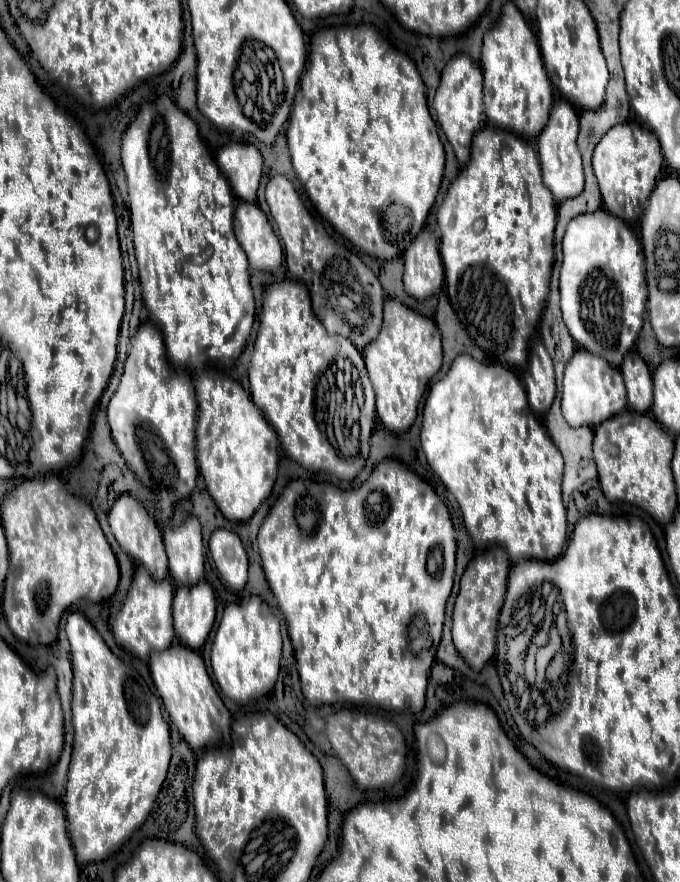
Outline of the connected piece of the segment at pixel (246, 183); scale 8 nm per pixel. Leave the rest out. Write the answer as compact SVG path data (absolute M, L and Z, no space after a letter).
M231 142L217 154L217 166L231 184L233 194L243 202L255 202L263 172L263 158L253 144Z

